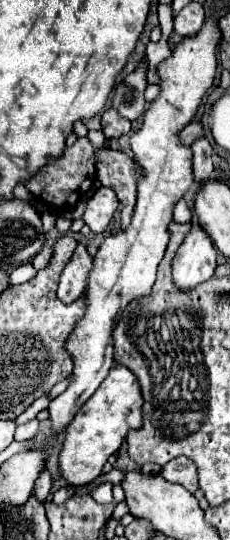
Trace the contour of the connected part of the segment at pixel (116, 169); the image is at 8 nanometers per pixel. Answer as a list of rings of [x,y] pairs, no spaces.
[[[109,147],[97,149],[95,153],[97,153],[97,179],[117,193],[123,205],[121,227],[127,227],[137,197],[137,173],[133,169],[135,163],[129,155]]]

